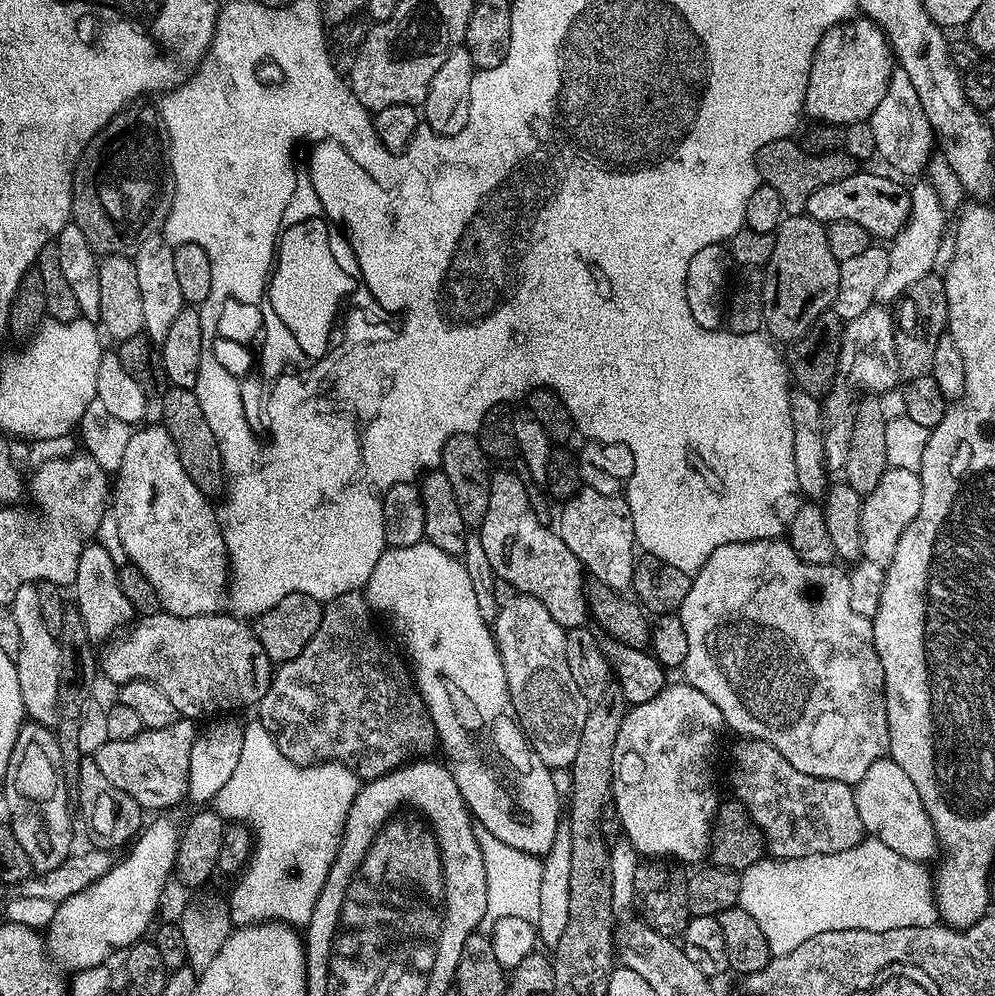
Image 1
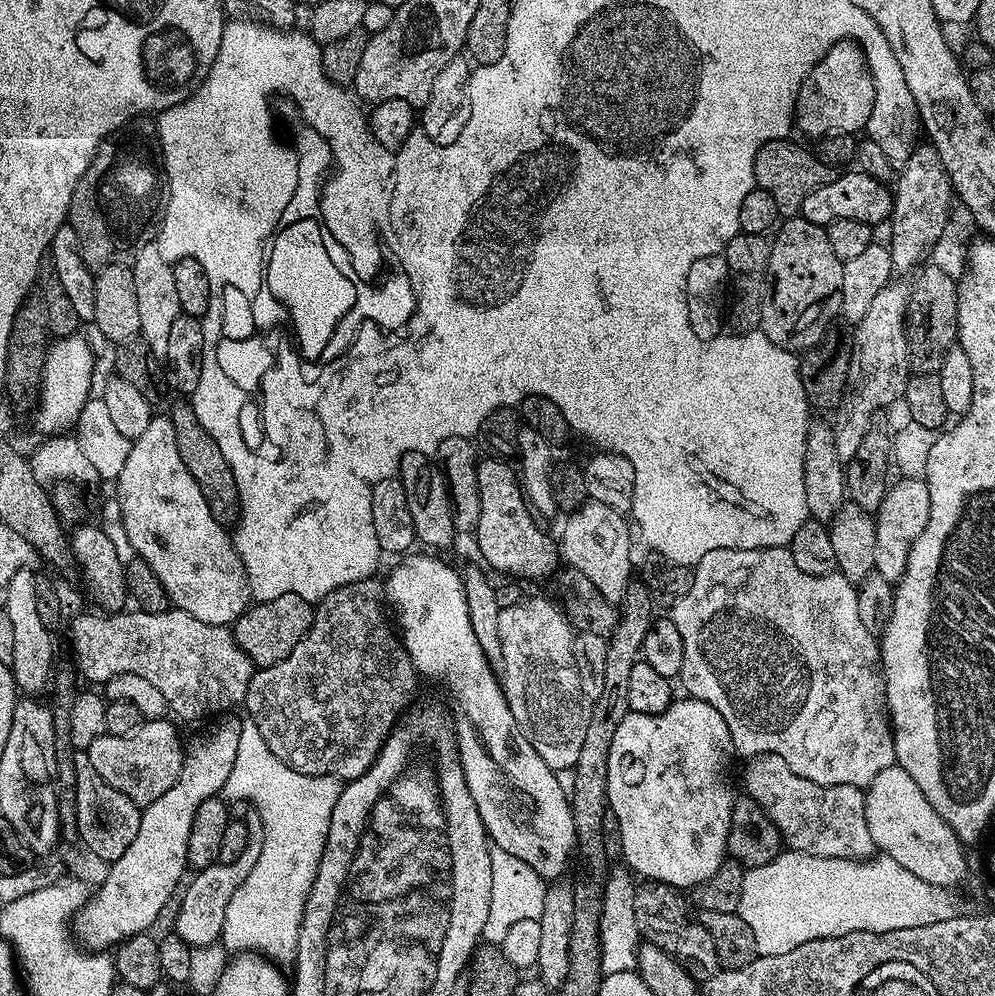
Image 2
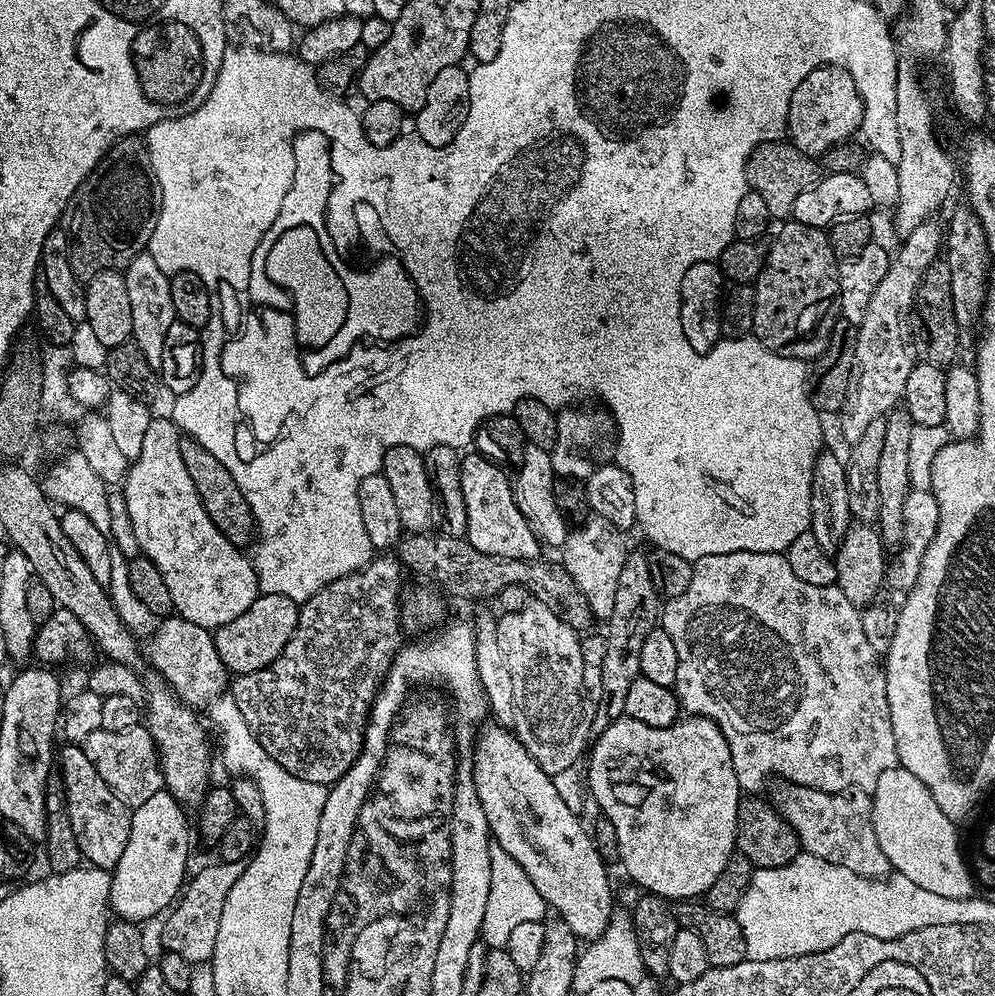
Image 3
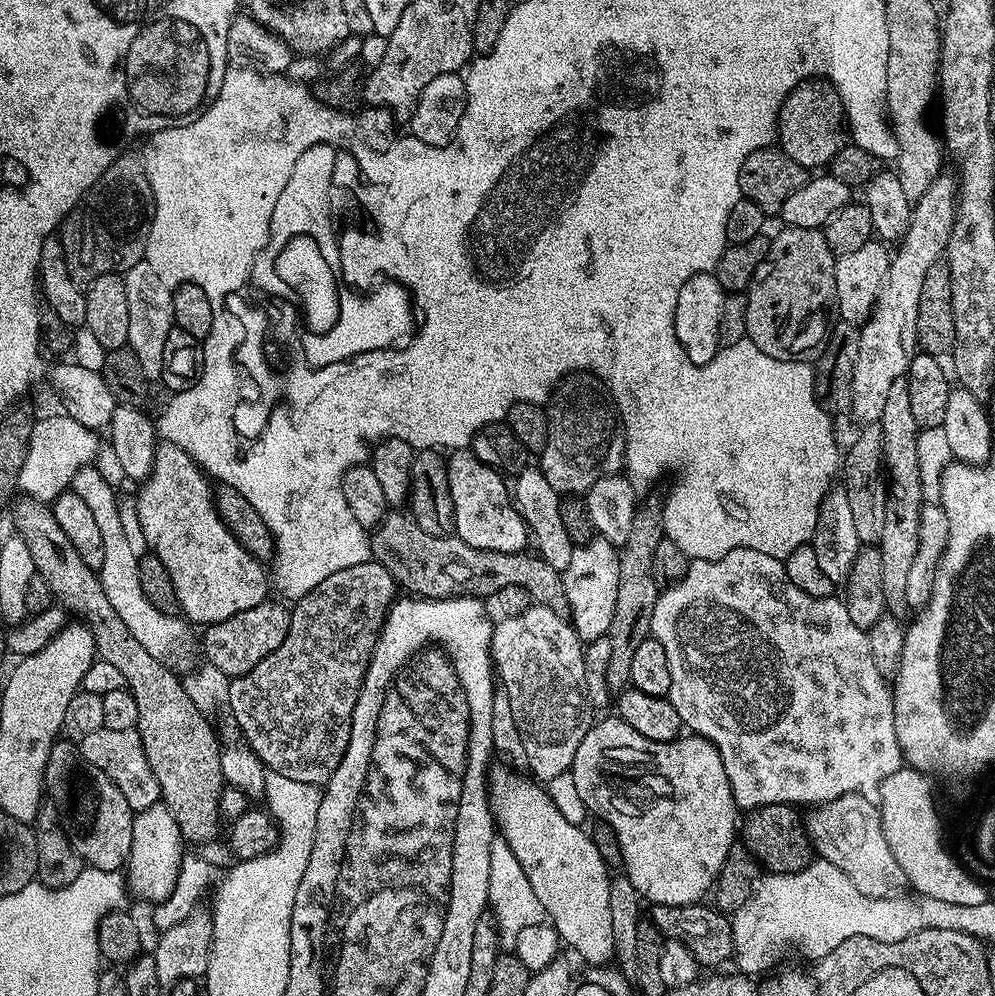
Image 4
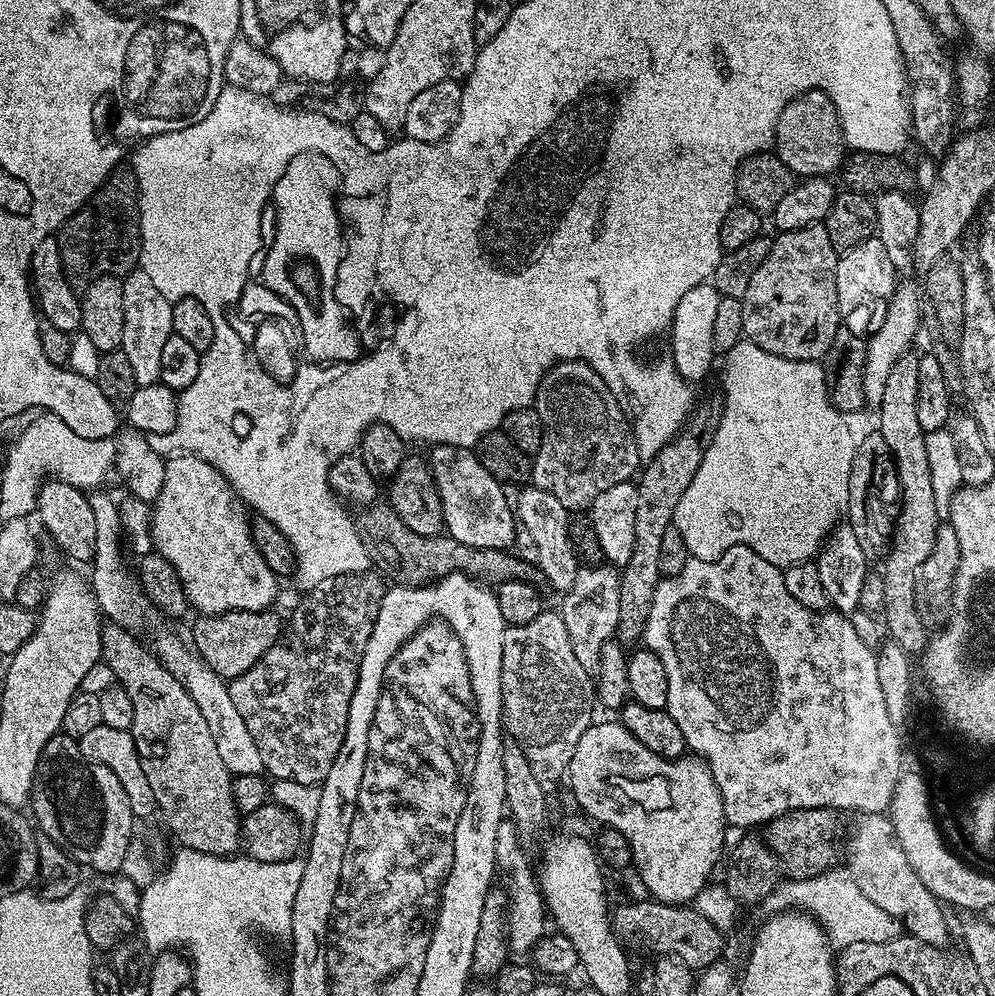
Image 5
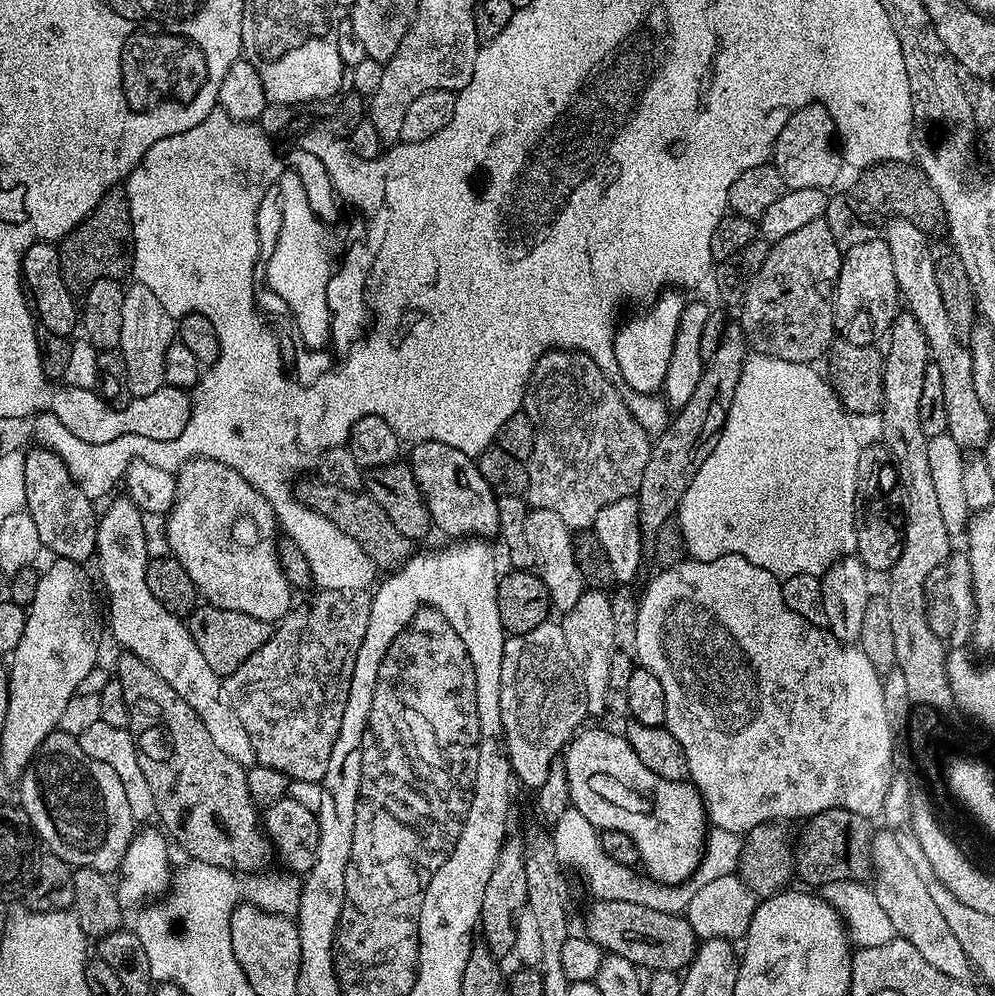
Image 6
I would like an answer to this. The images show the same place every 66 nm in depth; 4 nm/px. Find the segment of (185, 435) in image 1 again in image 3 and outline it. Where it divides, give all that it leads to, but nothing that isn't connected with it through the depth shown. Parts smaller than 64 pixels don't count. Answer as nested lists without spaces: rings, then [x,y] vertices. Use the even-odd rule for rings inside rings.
[[[181,439],[180,449],[182,462],[186,462],[186,471],[194,481],[194,490],[198,490],[198,498],[202,498],[202,506],[206,506],[206,514],[210,514],[210,522],[214,522],[214,526],[218,526],[218,530],[226,534],[226,538],[234,547],[247,549],[247,544],[249,547],[257,535],[256,519],[250,510],[250,502],[246,502],[230,470],[226,470],[226,466],[222,466],[222,462],[218,462],[218,458],[214,458],[214,454],[210,454],[197,440]]]

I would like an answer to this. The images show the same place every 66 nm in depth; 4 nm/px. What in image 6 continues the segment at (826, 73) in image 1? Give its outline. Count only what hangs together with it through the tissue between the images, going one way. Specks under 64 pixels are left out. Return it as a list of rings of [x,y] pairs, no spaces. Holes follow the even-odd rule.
[[[818,103],[802,106],[782,126],[772,150],[771,163],[775,164],[778,174],[782,174],[785,189],[823,188],[830,186],[840,176],[842,153],[838,147],[836,119]]]

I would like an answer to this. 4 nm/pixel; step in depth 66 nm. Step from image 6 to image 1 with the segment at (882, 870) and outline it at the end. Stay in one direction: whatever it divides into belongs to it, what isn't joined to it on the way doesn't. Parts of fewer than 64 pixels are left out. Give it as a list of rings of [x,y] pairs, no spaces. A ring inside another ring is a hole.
[[[744,738],[732,748],[732,760],[736,765],[732,768],[732,796],[741,800],[754,818],[756,825],[762,830],[767,851],[778,860],[793,860],[803,856],[818,854],[838,854],[842,850],[850,850],[865,839],[862,818],[858,818],[858,806],[854,806],[854,788],[851,784],[843,784],[837,780],[814,778],[810,774],[802,774],[802,770],[794,770],[786,758],[774,746],[765,740]]]

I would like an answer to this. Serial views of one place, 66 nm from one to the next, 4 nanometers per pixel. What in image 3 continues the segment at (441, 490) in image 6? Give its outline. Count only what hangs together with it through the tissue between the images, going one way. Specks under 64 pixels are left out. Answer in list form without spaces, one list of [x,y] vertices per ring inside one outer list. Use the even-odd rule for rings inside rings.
[[[475,450],[469,451],[467,455],[460,462],[460,477],[462,498],[466,502],[468,515],[466,533],[468,544],[474,546],[474,550],[482,550],[482,554],[498,558],[537,559],[541,555],[542,545],[537,540],[534,530],[526,522],[522,510],[518,510],[512,493],[513,484],[507,480],[505,469],[494,461],[487,460]]]

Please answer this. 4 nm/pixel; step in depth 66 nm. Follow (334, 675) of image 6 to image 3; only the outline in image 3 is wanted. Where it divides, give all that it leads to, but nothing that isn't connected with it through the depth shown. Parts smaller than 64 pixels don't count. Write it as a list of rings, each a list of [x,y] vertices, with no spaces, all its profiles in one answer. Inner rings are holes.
[[[388,554],[381,555],[381,558],[374,558],[364,568],[359,568],[356,572],[346,574],[334,582],[322,586],[313,594],[307,597],[300,604],[300,617],[298,626],[286,642],[282,654],[270,662],[262,670],[254,670],[245,676],[237,675],[231,681],[230,691],[234,702],[238,702],[238,710],[242,710],[242,718],[246,718],[246,726],[258,738],[258,742],[265,748],[268,753],[278,762],[278,766],[285,768],[294,778],[302,778],[306,782],[318,782],[325,786],[331,786],[340,780],[350,770],[350,766],[358,758],[358,754],[364,745],[364,725],[368,723],[368,713],[372,711],[372,703],[376,700],[376,694],[380,691],[380,685],[384,683],[384,675],[388,673],[388,667],[392,665],[393,658],[402,647],[400,640],[400,628],[402,629],[402,595],[400,596],[400,572],[402,565],[399,559],[388,557]]]

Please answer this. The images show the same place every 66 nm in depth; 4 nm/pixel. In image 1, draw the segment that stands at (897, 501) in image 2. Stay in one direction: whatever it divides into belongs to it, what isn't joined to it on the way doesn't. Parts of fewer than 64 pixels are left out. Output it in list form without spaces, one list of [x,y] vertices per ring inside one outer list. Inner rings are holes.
[[[889,468],[884,472],[878,486],[874,486],[874,490],[863,497],[860,506],[863,559],[874,562],[879,568],[887,568],[894,558],[894,550],[898,550],[898,538],[902,538],[906,526],[914,522],[918,506],[922,506],[920,473],[897,468]]]

